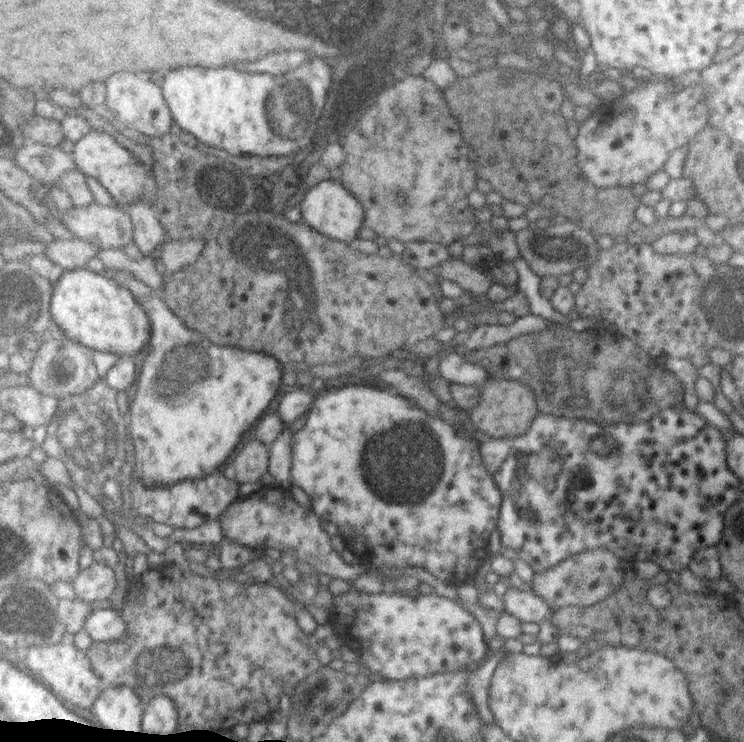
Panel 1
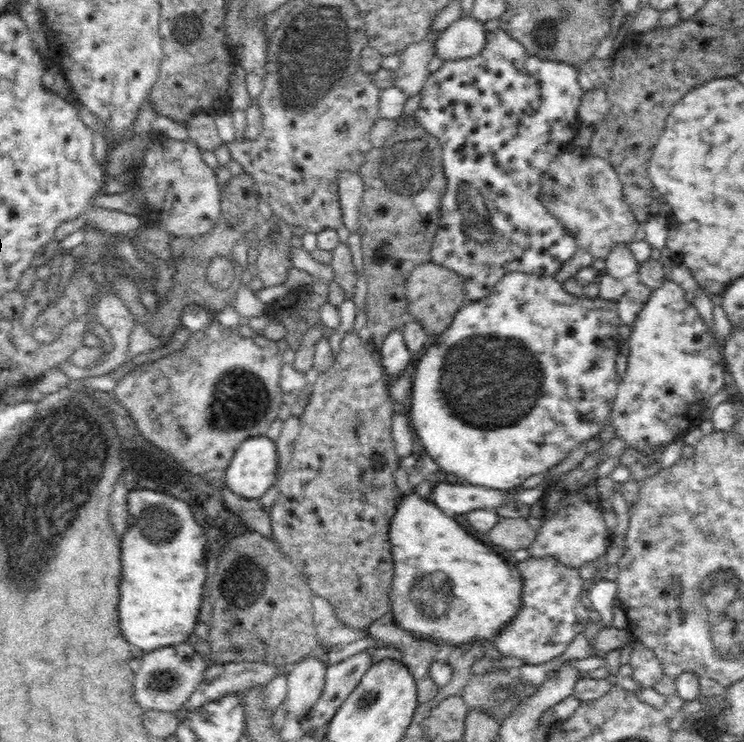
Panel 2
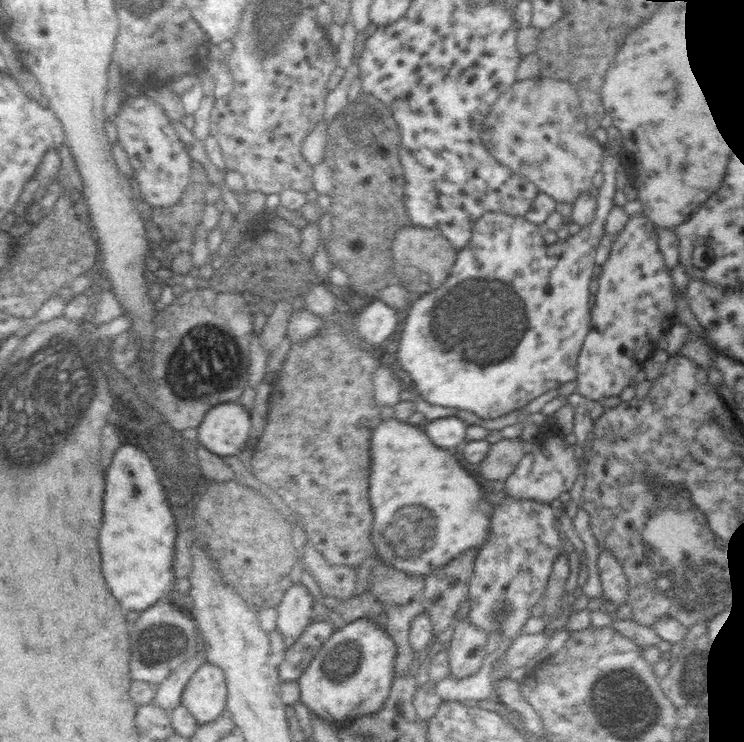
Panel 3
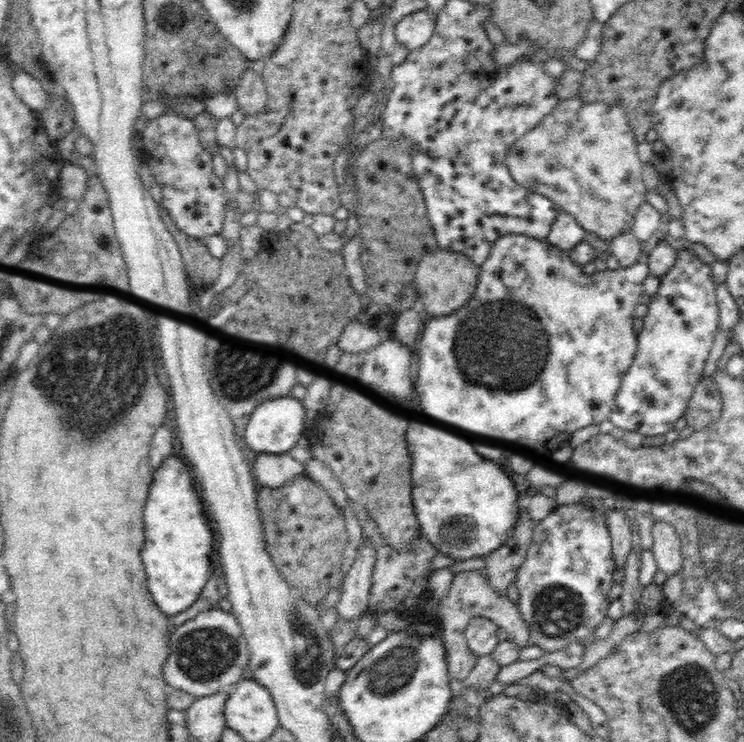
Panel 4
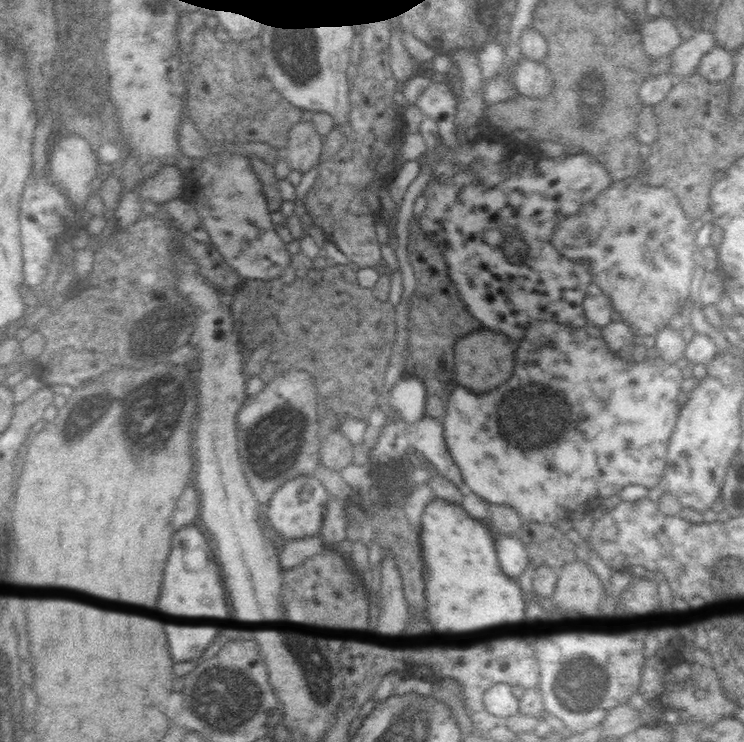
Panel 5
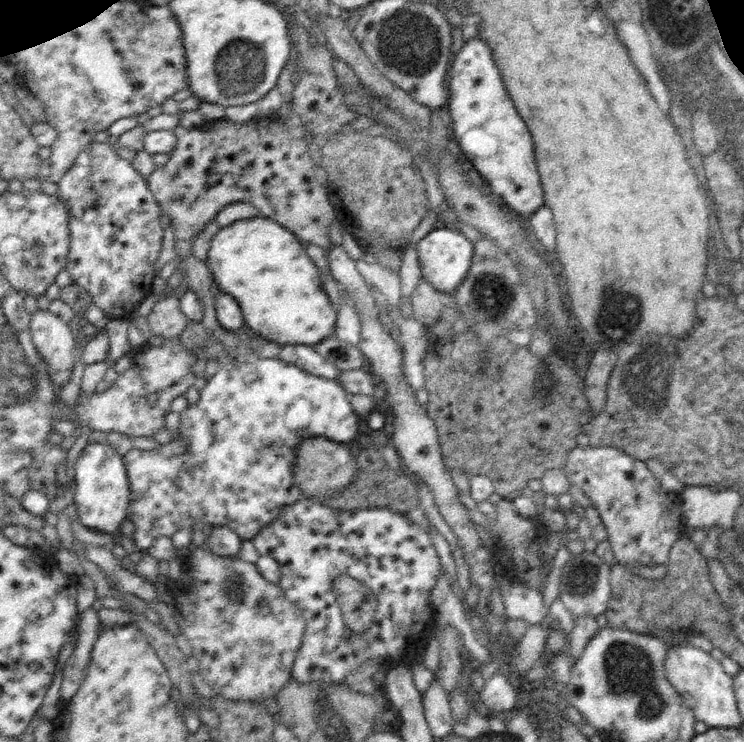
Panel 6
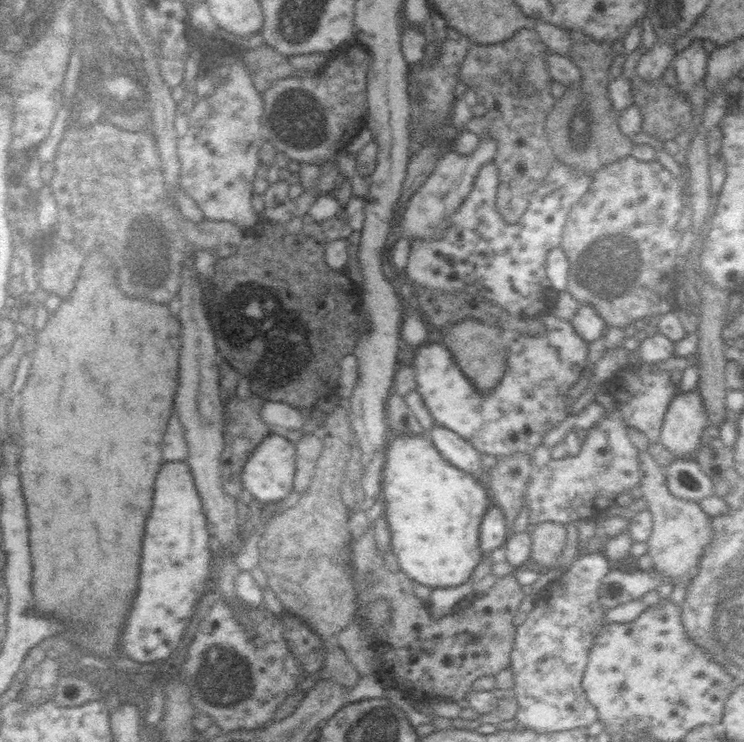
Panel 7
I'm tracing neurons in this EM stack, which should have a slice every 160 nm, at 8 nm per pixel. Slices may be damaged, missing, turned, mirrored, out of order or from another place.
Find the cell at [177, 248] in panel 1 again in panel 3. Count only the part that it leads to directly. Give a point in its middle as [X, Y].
[342, 583]

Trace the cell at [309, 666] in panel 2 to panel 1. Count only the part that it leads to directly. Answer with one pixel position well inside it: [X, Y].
[108, 228]

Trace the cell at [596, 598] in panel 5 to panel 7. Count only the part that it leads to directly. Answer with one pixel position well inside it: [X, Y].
[549, 539]

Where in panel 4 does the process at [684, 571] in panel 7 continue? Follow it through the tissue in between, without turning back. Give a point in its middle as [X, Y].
[667, 548]

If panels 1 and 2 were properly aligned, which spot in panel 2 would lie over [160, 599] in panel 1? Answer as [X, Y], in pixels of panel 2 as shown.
[662, 611]

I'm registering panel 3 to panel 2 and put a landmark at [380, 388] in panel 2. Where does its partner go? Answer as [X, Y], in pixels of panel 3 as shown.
[368, 337]

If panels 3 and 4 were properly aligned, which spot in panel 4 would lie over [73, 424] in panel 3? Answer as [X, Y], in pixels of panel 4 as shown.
[120, 439]

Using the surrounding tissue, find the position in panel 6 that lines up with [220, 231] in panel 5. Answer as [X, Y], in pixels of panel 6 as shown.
[638, 475]

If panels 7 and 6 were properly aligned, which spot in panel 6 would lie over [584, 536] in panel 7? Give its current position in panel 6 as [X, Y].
[139, 331]

